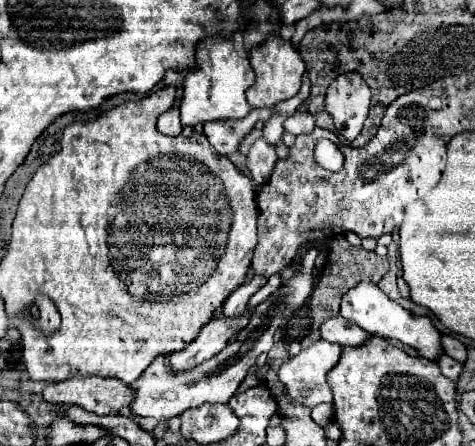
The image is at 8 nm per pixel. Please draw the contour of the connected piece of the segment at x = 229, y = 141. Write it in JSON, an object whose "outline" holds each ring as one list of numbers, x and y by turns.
{"outline":[[272,108,253,109,251,114,247,114,245,118,239,120,217,120,217,122,207,122,203,124,203,132,209,138,211,146,219,152,219,154,231,154,235,150,239,150,241,140,253,130,255,122,263,116,273,115]]}

